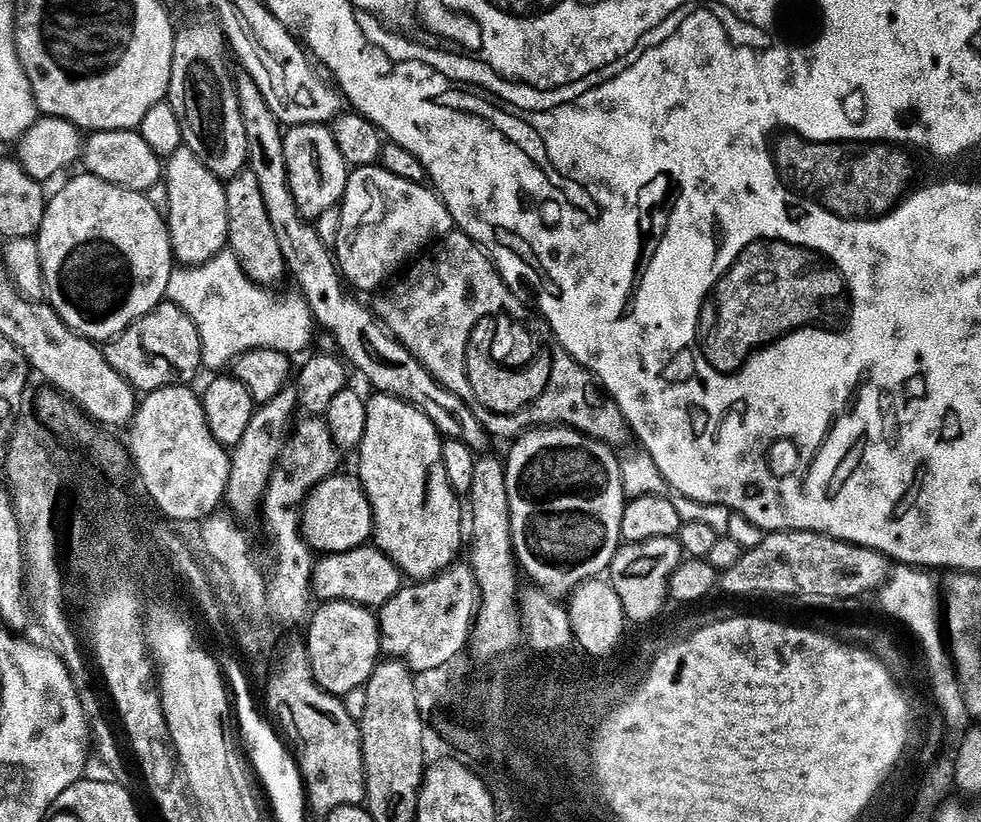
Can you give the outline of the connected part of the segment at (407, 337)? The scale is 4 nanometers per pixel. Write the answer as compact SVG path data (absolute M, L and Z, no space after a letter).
M453 230L435 246L429 247L395 283L385 287L375 297L374 311L443 388L458 394L458 398L469 404L475 401L475 397L472 396L472 388L468 388L468 380L464 380L464 340L468 340L472 324L480 320L480 312L488 313L488 310L496 310L500 304L504 304L504 291L508 288L500 269L496 267L495 259L465 232Z

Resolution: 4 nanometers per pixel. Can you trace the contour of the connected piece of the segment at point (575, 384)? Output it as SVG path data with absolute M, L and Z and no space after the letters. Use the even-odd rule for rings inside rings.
M564 362L557 364L556 374L550 374L548 388L541 396L538 396L538 402L534 408L530 408L528 412L516 418L504 418L504 420L516 420L516 438L523 436L529 430L543 428L549 424L572 428L592 440L602 441L603 444L619 446L626 443L628 432L630 433L630 421L624 415L619 402L604 389L604 385L597 380L591 370L575 362L566 364ZM592 396L600 396L600 428L596 428L596 432L588 435L588 428L592 428L592 420L588 420L588 416L596 412L596 404L592 404ZM520 420L524 420L524 424L520 424Z

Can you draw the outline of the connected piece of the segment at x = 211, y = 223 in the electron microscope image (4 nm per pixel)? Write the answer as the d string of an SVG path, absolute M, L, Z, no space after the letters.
M191 146L177 150L166 160L166 185L168 184L168 212L166 208L166 223L172 233L172 250L175 259L181 265L205 264L220 252L229 247L228 231L230 230L230 214L228 213L228 189L225 181L212 173L205 157L195 152Z

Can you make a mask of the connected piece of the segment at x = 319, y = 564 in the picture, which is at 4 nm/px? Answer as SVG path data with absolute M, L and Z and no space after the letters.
M375 546L321 555L312 569L312 591L317 601L341 600L360 604L369 610L379 610L405 584L405 577L398 565Z

